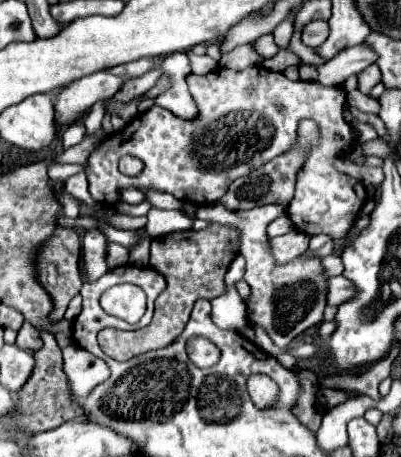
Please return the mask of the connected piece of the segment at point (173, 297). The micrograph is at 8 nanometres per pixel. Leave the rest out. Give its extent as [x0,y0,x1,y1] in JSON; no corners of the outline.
[97,224,239,360]

